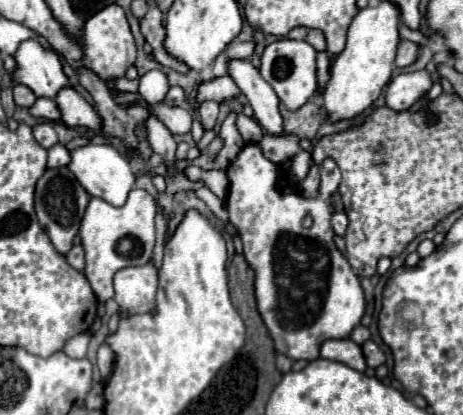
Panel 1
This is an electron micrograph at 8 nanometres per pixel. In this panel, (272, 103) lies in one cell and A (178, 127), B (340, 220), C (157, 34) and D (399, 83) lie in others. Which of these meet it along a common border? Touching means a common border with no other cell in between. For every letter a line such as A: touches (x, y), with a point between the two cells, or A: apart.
A: apart
B: apart
C: apart
D: apart

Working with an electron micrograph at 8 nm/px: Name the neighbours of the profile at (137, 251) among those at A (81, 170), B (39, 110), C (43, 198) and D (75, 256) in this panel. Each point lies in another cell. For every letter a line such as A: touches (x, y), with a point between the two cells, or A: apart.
A: touches (111, 203)
B: apart
C: touches (83, 215)
D: touches (84, 257)

